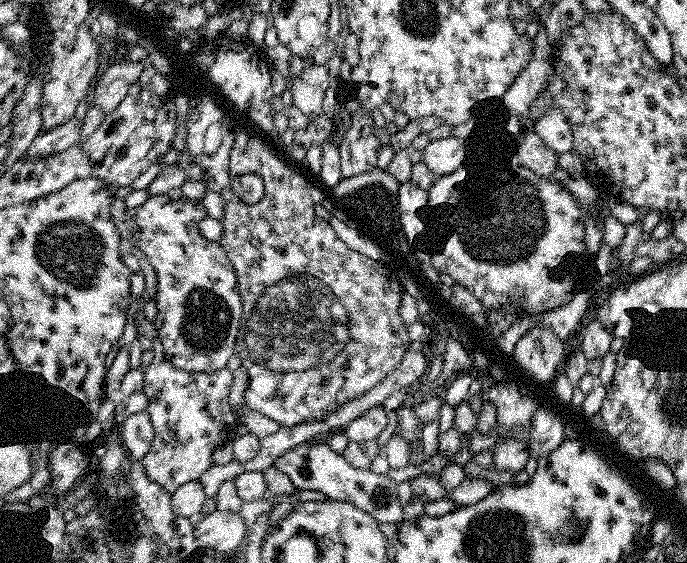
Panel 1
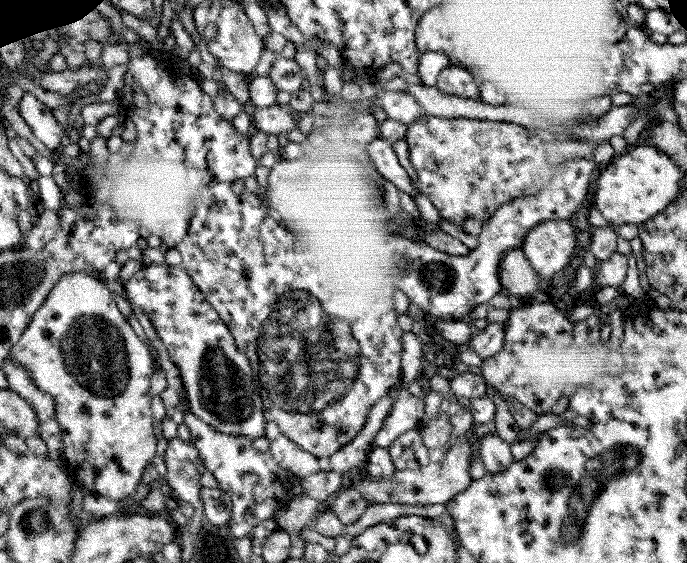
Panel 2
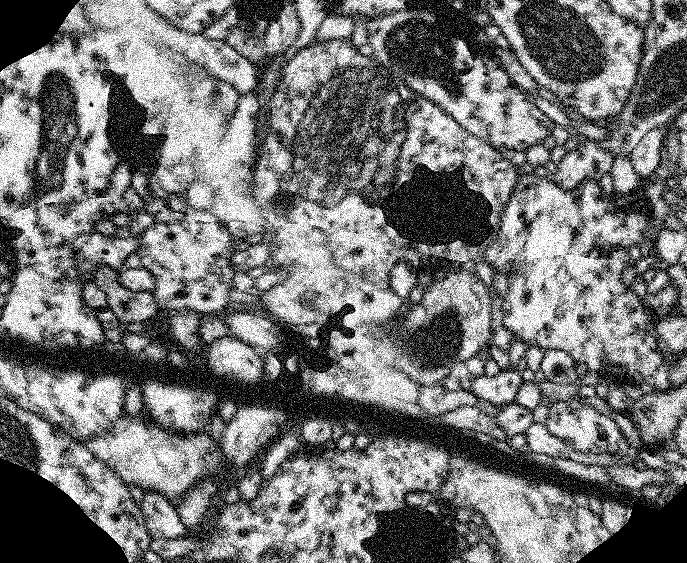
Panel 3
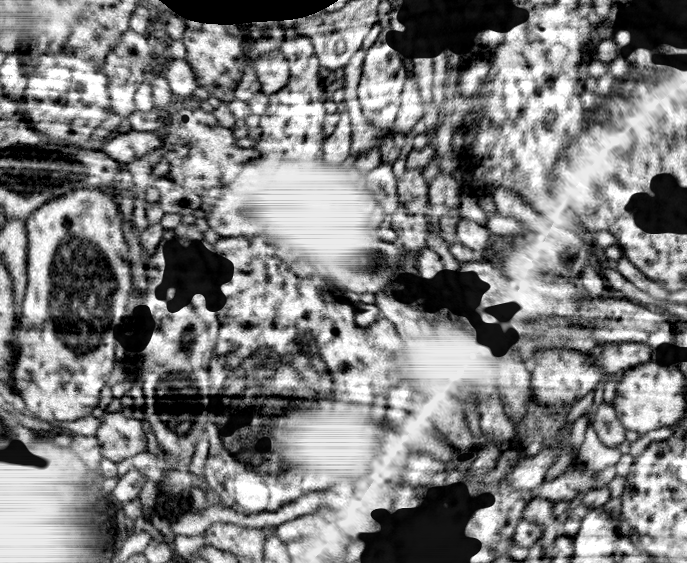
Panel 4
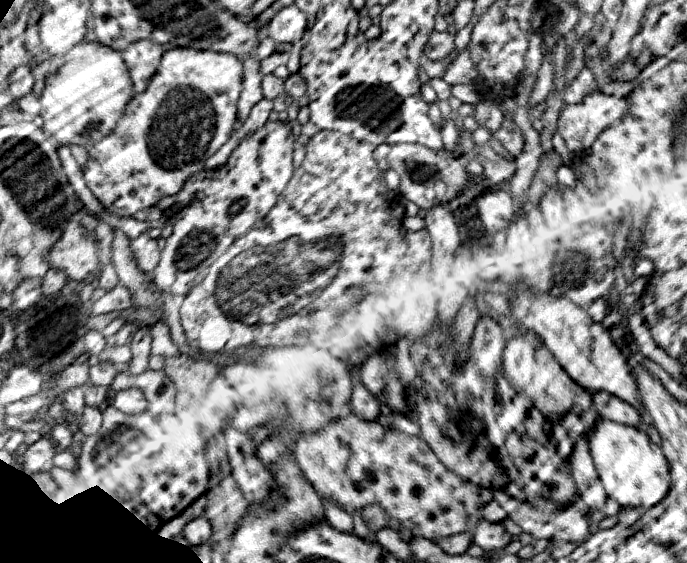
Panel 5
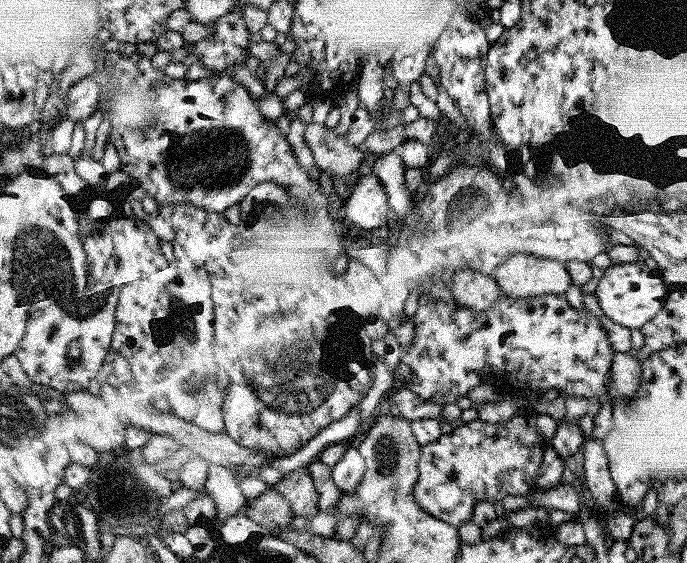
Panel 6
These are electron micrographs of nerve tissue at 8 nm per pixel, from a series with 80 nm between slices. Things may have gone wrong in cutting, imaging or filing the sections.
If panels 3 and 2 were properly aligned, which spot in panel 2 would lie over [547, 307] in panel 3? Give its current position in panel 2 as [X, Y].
[213, 154]

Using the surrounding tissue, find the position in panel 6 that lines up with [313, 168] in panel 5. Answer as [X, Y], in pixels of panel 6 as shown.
[183, 247]

